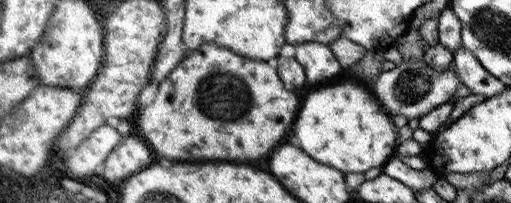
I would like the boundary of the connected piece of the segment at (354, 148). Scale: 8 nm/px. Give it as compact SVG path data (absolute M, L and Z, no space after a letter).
M343 73L336 78L336 84L324 84L301 92L296 119L292 124L290 136L294 136L296 146L316 162L336 168L342 174L346 172L362 173L370 168L381 167L388 159L394 157L398 131L392 123L391 116L377 101L371 92L370 84L356 78L346 78Z

